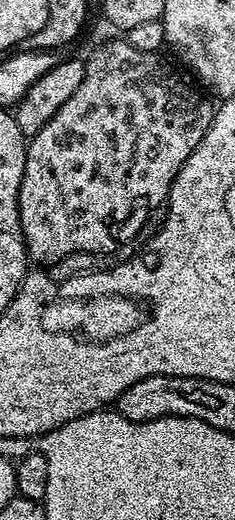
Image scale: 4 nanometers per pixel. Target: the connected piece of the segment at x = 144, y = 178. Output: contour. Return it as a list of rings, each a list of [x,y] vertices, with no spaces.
[[[127,40],[103,43],[90,58],[87,58],[83,84],[79,84],[78,90],[71,95],[71,100],[67,100],[67,104],[63,104],[63,108],[59,108],[59,112],[55,112],[55,116],[51,116],[51,120],[47,120],[47,124],[43,124],[43,128],[39,128],[39,132],[28,139],[17,207],[19,208],[21,231],[25,237],[25,249],[28,257],[32,261],[33,258],[37,261],[34,263],[50,264],[75,252],[112,254],[119,246],[116,238],[117,229],[136,210],[145,210],[148,206],[159,205],[158,207],[160,207],[168,199],[171,184],[175,180],[175,176],[179,176],[179,168],[183,168],[183,164],[187,164],[187,156],[191,156],[191,152],[195,152],[199,140],[203,140],[213,119],[215,106],[192,81],[184,82],[161,57],[160,53],[139,52],[139,48],[131,48],[131,44]]]

